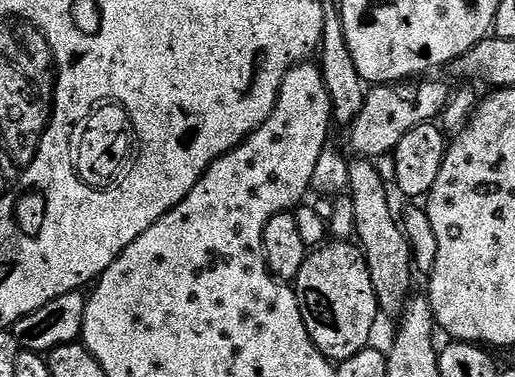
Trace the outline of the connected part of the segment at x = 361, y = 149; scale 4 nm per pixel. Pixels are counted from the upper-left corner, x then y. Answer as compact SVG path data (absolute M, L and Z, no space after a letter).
M425 80L423 83L425 85L420 85L415 89L414 86L415 84L412 83L404 83L401 84L399 87L397 87L395 84L389 83L387 85L377 85L375 87L369 88L368 89L368 98L366 99L366 103L362 107L362 111L358 115L358 119L354 122L354 124L350 127L350 133L352 133L352 149L354 152L353 154L359 155L361 158L364 159L375 159L378 157L382 157L388 154L391 154L393 150L395 150L396 145L400 140L402 139L402 135L407 135L410 131L414 131L414 127L418 127L419 125L426 125L432 122L435 122L437 118L443 114L444 109L448 105L448 102L450 100L450 89L447 89L446 86L443 85L442 82L440 81L428 81Z

